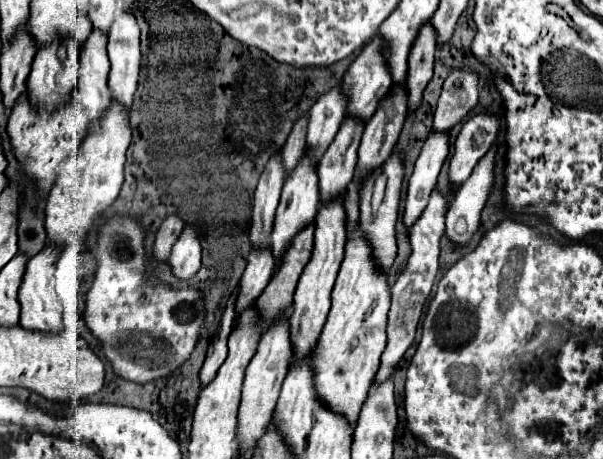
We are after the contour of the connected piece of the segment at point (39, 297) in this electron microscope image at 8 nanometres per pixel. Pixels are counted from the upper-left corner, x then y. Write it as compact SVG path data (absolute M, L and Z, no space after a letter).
M45 244L45 248L33 256L27 262L27 272L23 278L23 284L19 288L19 302L21 302L21 326L33 332L51 332L51 334L61 334L65 330L63 322L63 304L59 302L55 294L55 260L57 260L59 250Z

